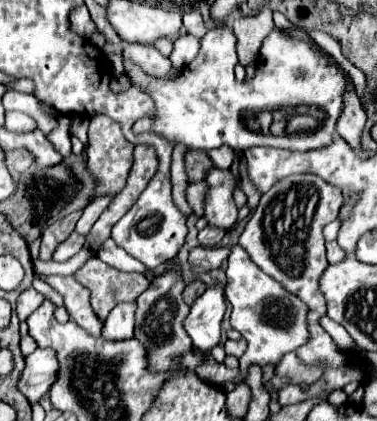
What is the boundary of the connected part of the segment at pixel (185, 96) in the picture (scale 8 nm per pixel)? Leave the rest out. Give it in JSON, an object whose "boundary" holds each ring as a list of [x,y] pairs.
{"boundary":[[[218,23],[202,37],[198,57],[188,67],[184,67],[184,71],[180,71],[176,79],[154,79],[146,75],[136,63],[124,59],[126,77],[130,79],[130,83],[142,87],[142,91],[148,91],[156,105],[156,115],[134,123],[134,131],[154,131],[158,135],[164,135],[172,143],[186,143],[188,149],[214,149],[228,145],[234,151],[246,151],[248,147],[268,145],[292,151],[310,151],[332,145],[336,121],[340,117],[344,105],[342,99],[350,79],[338,71],[336,61],[322,47],[312,41],[288,37],[280,29],[274,29],[260,47],[260,59],[256,63],[256,75],[252,79],[238,83],[234,79],[234,67],[236,35],[228,23]]]}

